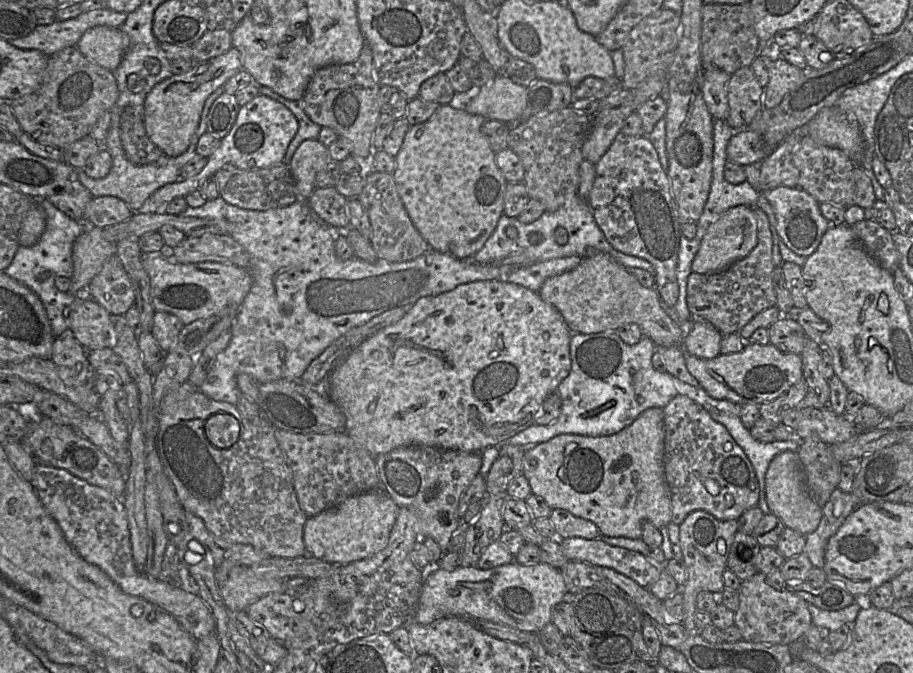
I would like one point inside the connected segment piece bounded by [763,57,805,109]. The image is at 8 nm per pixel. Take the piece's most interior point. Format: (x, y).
(784, 77)

